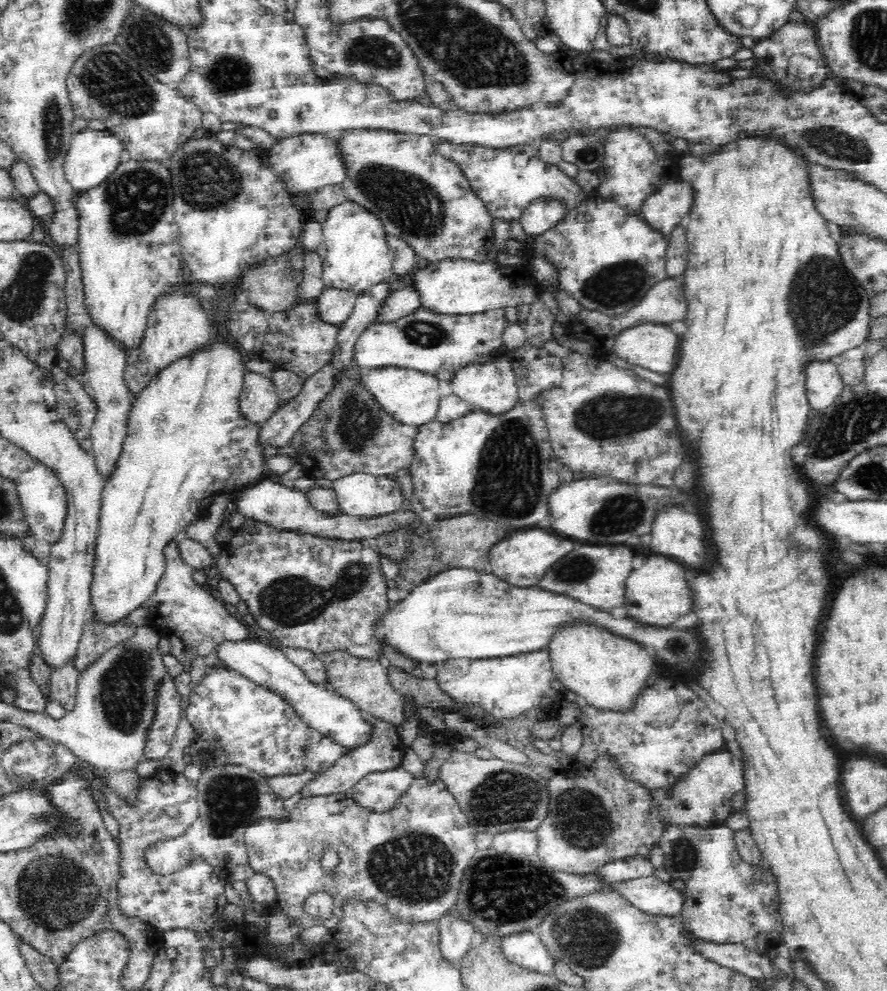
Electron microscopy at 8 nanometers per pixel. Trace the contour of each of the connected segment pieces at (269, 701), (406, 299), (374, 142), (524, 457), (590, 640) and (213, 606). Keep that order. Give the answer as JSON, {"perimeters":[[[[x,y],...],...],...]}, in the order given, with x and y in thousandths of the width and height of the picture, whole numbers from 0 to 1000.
{"perimeters":[[[[237,673],[223,692],[212,702],[214,711],[210,714],[207,723],[219,734],[221,744],[244,749],[255,762],[254,769],[276,773],[299,784],[342,779],[362,780],[377,773],[381,767],[395,759],[390,754],[371,744],[363,743],[361,738],[343,729],[331,717],[331,713],[313,698],[295,693],[274,680],[253,673]]],[[[468,287],[458,288],[452,293],[445,293],[433,305],[426,324],[448,323],[451,319],[466,316],[470,311],[477,309],[476,298]]],[[[386,129],[371,135],[390,169],[384,185],[393,203],[422,216],[431,224],[435,237],[458,242],[469,253],[471,262],[492,265],[498,262],[543,263],[552,259],[557,245],[556,219],[532,193],[516,165],[492,155],[484,136],[424,129]]],[[[594,340],[582,353],[572,354],[567,358],[575,362],[575,370],[577,370],[577,374],[579,374],[579,379],[582,381],[582,394],[584,395],[584,400],[577,412],[570,413],[568,416],[552,416],[545,412],[532,412],[531,414],[528,414],[525,418],[521,418],[519,422],[507,424],[507,426],[489,424],[476,428],[476,430],[470,431],[469,438],[467,438],[467,458],[464,460],[463,468],[460,471],[466,484],[466,498],[471,501],[475,510],[479,514],[486,515],[492,519],[494,524],[510,523],[516,520],[537,520],[541,523],[557,525],[557,527],[560,527],[570,534],[573,531],[579,531],[579,533],[602,531],[602,529],[607,529],[611,523],[619,519],[619,501],[628,490],[631,490],[631,484],[629,483],[628,477],[631,469],[620,450],[616,425],[613,425],[613,421],[611,421],[611,417],[609,417],[609,411],[607,411],[604,407],[600,407],[600,400],[602,400],[604,396],[609,396],[609,394],[616,394],[616,392],[622,392],[622,390],[630,387],[634,383],[635,365],[629,359],[625,359],[619,353],[616,353],[611,346],[600,347]]],[[[645,624],[627,634],[616,650],[623,678],[629,687],[634,688],[637,696],[641,695],[658,704],[674,715],[708,715],[719,698],[727,694],[727,687],[733,679],[738,677],[738,668],[735,660],[718,646],[709,642],[699,642],[690,638],[684,632],[667,630],[662,624]]],[[[196,546],[186,553],[185,559],[186,573],[183,583],[178,586],[175,597],[159,612],[167,617],[166,629],[176,634],[183,643],[194,643],[193,659],[209,670],[210,677],[213,678],[215,667],[220,663],[236,661],[239,652],[248,646],[280,646],[293,642],[277,628],[258,620],[253,608],[238,599],[232,589],[219,586],[220,574],[205,565]]]]}

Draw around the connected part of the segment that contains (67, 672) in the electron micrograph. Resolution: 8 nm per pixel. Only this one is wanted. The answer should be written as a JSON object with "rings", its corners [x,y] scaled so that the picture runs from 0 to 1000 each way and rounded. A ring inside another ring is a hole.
{"rings":[[[77,662],[70,670],[61,672],[59,682],[59,694],[56,697],[61,698],[61,705],[70,707],[74,717],[81,718],[86,712],[86,701],[88,696],[89,677],[86,673],[85,662]]]}

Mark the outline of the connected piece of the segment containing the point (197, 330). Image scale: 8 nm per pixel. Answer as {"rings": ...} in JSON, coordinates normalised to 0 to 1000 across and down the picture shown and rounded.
{"rings":[[[206,279],[198,285],[192,287],[183,297],[176,299],[168,313],[165,337],[160,349],[156,355],[144,357],[139,380],[151,395],[162,392],[171,379],[176,379],[183,369],[187,369],[192,363],[210,357],[223,347],[230,347],[236,342],[238,330],[236,329],[232,311],[228,309],[223,295],[219,293],[216,285],[207,283]]]}

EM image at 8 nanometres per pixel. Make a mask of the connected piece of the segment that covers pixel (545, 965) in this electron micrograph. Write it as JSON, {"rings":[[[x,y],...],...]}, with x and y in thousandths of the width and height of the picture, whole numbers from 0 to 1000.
{"rings":[[[582,940],[567,947],[568,964],[575,970],[607,982],[620,983],[627,968],[604,940]]]}

